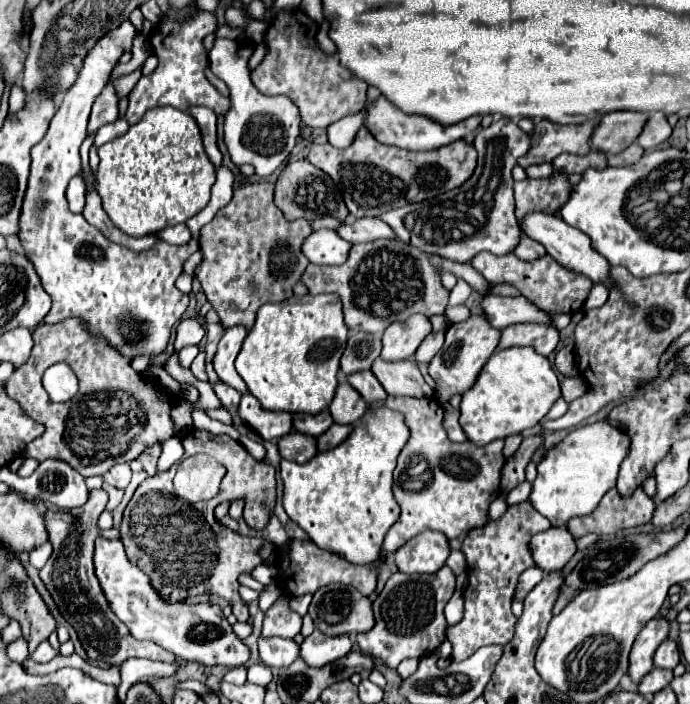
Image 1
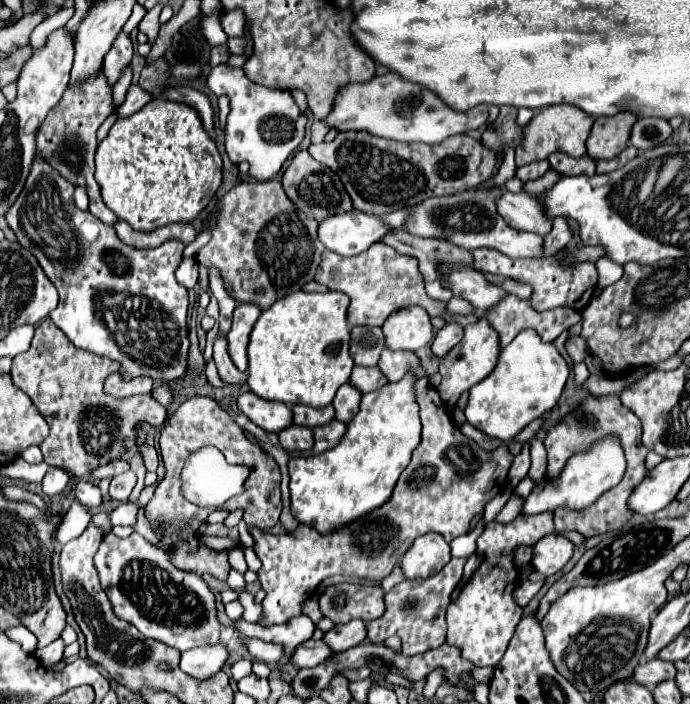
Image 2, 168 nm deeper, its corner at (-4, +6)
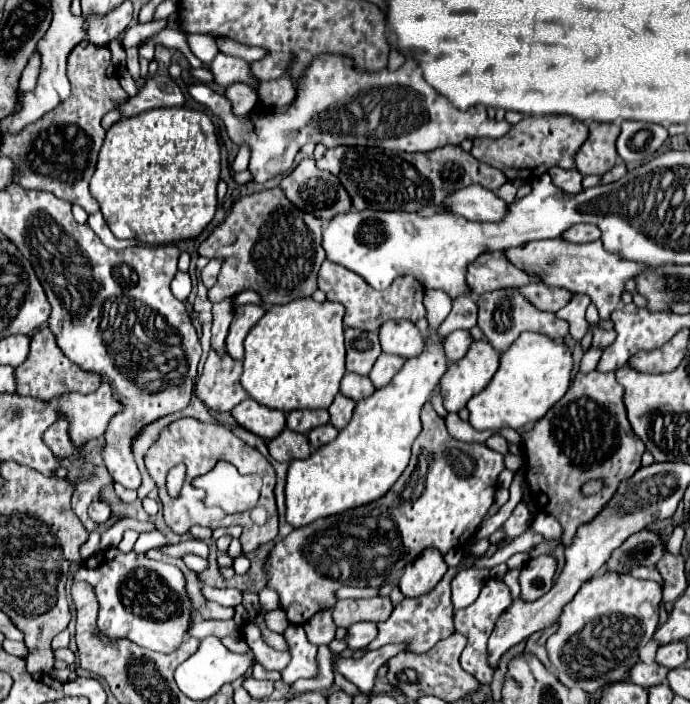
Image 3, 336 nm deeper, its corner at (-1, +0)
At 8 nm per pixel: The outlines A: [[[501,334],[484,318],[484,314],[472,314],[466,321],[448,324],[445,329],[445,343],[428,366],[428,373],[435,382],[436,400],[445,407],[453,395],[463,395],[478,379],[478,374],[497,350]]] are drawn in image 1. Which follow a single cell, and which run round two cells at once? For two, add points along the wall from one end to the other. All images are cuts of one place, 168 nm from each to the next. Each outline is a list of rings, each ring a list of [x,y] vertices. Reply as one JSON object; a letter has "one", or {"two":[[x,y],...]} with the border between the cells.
{"A":"one"}

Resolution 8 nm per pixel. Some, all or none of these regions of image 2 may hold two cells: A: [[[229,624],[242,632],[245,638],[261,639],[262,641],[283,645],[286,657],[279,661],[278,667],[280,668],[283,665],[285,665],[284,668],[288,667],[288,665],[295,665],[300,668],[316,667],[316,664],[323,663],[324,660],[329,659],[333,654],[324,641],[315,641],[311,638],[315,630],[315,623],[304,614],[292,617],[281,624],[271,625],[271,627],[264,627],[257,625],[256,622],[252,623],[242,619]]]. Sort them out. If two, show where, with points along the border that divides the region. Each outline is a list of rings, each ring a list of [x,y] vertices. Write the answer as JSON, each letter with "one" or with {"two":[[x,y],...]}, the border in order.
{"A":{"two":[[310,638],[304,640],[288,655],[289,664]]}}

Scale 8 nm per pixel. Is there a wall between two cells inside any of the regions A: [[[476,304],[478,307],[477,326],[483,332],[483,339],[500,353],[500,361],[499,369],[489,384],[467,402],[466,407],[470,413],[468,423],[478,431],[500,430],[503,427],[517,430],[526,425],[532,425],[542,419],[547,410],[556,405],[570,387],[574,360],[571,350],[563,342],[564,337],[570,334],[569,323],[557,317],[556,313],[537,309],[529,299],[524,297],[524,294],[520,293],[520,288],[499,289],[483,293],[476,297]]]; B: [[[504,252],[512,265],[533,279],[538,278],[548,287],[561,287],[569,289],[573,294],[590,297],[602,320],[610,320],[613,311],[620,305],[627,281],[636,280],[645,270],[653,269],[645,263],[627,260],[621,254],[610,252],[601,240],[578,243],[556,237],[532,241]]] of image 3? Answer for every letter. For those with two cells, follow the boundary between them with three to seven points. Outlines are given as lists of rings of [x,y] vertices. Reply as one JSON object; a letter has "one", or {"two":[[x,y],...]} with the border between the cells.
{"A":{"two":[[562,340],[540,332],[525,330],[500,354]]},"B":"one"}

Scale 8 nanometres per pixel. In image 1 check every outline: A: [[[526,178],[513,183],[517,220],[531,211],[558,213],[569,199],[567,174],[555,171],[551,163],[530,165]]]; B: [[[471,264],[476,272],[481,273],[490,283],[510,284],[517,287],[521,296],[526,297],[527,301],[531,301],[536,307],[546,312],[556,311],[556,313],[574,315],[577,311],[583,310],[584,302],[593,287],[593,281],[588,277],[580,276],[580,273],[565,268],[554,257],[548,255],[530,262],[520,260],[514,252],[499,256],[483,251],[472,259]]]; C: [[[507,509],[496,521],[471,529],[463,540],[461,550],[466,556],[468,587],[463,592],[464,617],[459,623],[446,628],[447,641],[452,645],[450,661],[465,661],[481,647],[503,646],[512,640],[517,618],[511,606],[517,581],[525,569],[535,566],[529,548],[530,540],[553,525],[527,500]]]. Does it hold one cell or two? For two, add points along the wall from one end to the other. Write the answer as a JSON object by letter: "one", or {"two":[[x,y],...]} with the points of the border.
{"A":{"two":[[555,171],[545,178],[526,178]]},"B":"one","C":"one"}

